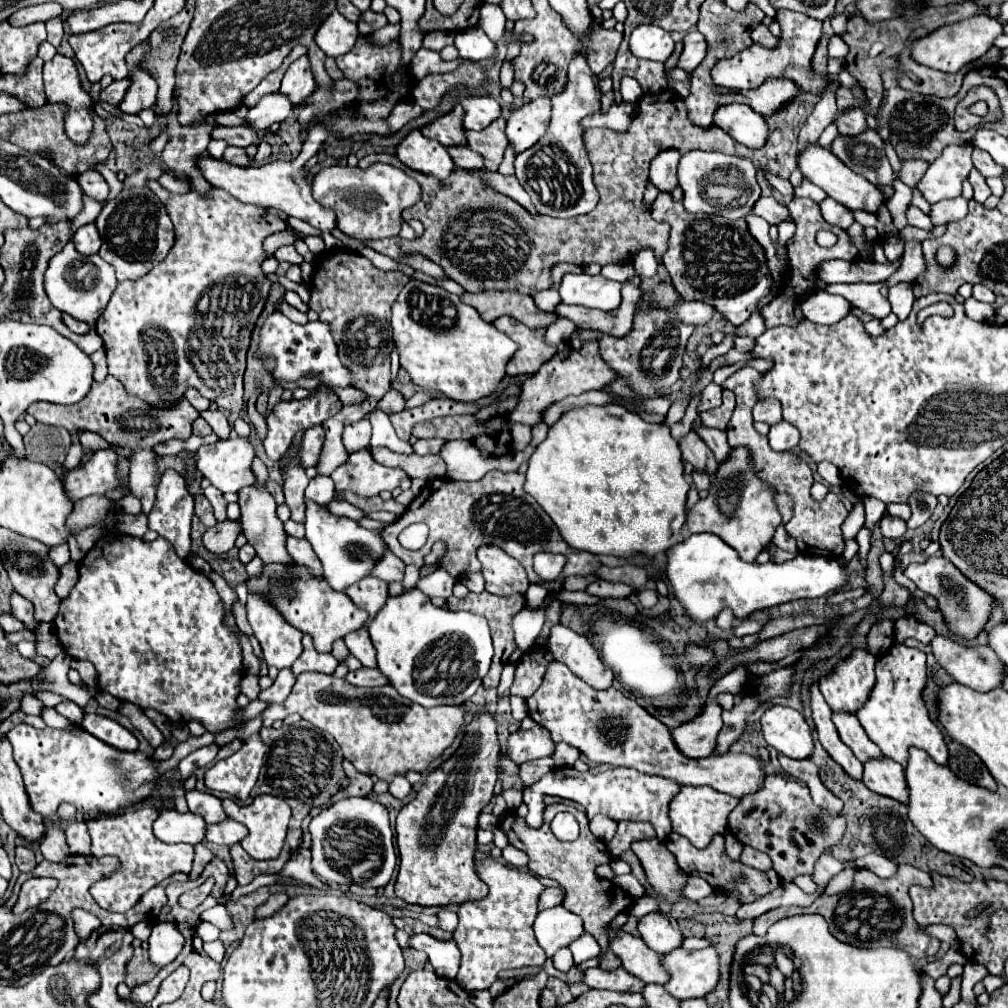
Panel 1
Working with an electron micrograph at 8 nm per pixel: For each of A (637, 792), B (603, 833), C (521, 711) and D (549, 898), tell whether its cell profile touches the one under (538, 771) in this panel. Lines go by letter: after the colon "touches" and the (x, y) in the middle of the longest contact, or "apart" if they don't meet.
A: touches (539, 778)
B: apart
C: apart
D: apart

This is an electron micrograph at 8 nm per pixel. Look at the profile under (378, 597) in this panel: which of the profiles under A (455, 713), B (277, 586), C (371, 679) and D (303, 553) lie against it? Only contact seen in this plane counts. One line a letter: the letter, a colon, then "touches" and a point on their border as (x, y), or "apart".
A: apart
B: touches (356, 605)
C: apart
D: apart

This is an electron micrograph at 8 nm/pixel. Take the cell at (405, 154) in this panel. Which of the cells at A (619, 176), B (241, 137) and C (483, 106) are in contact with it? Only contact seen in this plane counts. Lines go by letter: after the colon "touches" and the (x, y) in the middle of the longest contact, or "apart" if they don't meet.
A: touches (435, 179)
B: apart
C: apart

